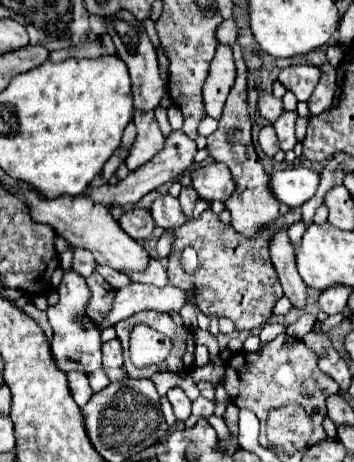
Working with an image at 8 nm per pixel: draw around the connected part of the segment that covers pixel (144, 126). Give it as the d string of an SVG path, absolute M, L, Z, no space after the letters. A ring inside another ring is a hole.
M135 111L135 127L137 127L137 139L125 159L129 171L147 163L165 145L165 135L161 133L151 111Z

